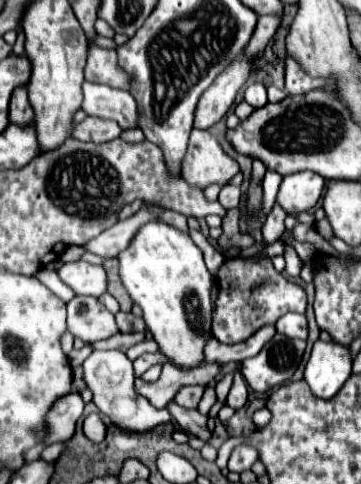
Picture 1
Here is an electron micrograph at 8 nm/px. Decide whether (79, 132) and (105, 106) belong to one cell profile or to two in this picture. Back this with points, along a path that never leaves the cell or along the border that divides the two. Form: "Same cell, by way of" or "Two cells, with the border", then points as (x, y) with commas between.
Two cells, with the border (87, 116), (96, 116), (97, 118), (104, 118), (115, 121), (117, 122), (117, 124), (119, 124), (119, 126), (121, 126), (121, 128), (124, 131)

